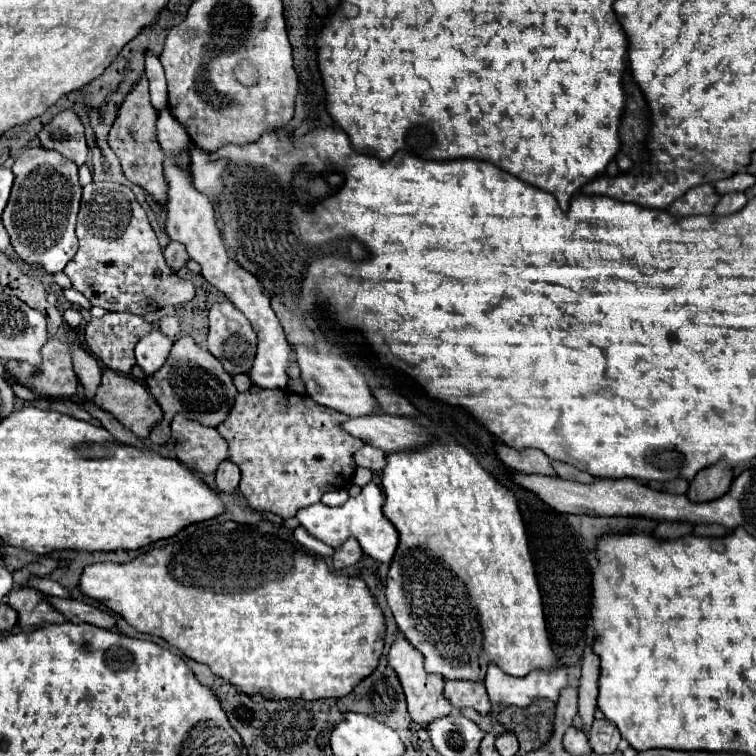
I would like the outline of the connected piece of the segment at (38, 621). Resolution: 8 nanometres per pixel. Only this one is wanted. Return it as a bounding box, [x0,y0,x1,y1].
[8,587,64,627]

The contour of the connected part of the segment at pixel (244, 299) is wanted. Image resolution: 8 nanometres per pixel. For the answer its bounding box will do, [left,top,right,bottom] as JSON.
[156,111,292,389]

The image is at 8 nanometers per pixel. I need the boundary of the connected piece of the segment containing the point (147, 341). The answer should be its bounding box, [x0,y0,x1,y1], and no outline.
[136,331,174,375]

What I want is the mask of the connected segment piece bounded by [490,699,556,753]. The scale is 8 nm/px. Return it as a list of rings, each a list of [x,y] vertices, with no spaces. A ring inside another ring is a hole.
[[[540,699],[528,709],[506,707],[500,711],[500,715],[494,715],[494,713],[490,715],[496,721],[504,723],[504,727],[518,737],[522,751],[528,753],[548,743],[554,729],[554,715],[556,715],[554,711],[556,711],[556,705],[552,701]]]

